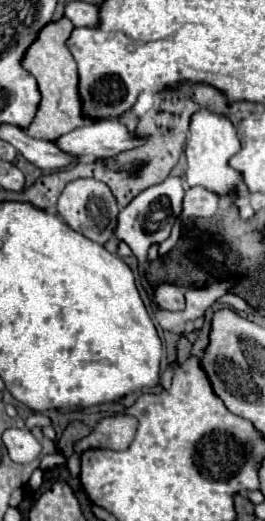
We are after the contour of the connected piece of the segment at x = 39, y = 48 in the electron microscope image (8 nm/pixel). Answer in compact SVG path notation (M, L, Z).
M62 16L58 22L52 20L48 22L36 36L36 40L28 46L24 58L22 58L22 68L28 70L38 84L38 92L42 96L36 116L32 120L32 124L26 128L26 134L32 138L40 138L40 140L54 140L74 128L86 126L86 120L82 120L80 116L80 108L78 108L78 70L74 64L74 58L70 56L68 48L66 48L66 40L72 32L72 22Z

